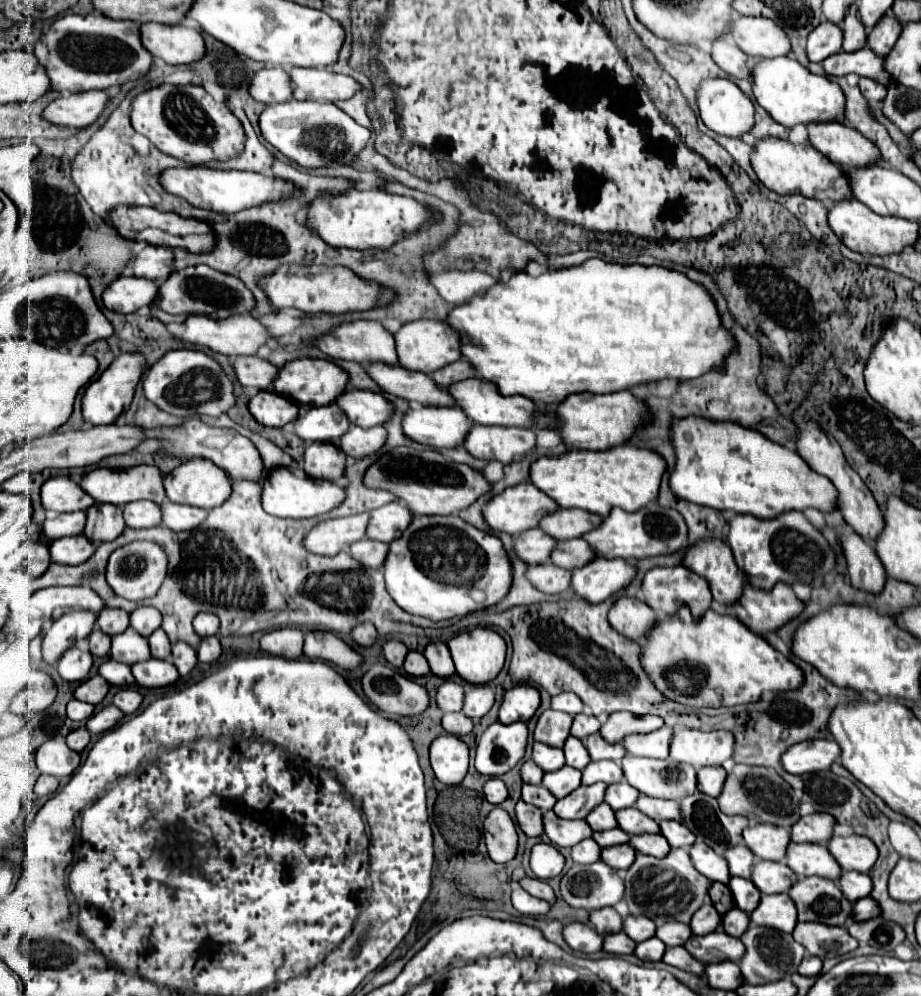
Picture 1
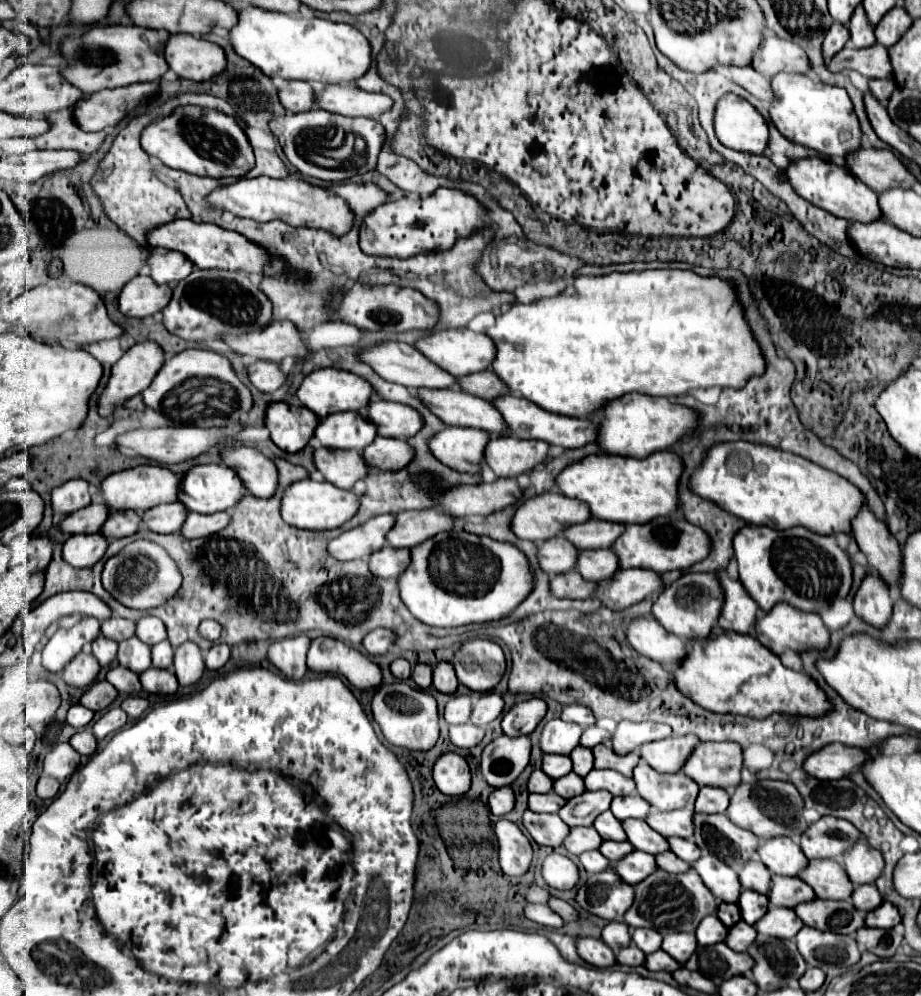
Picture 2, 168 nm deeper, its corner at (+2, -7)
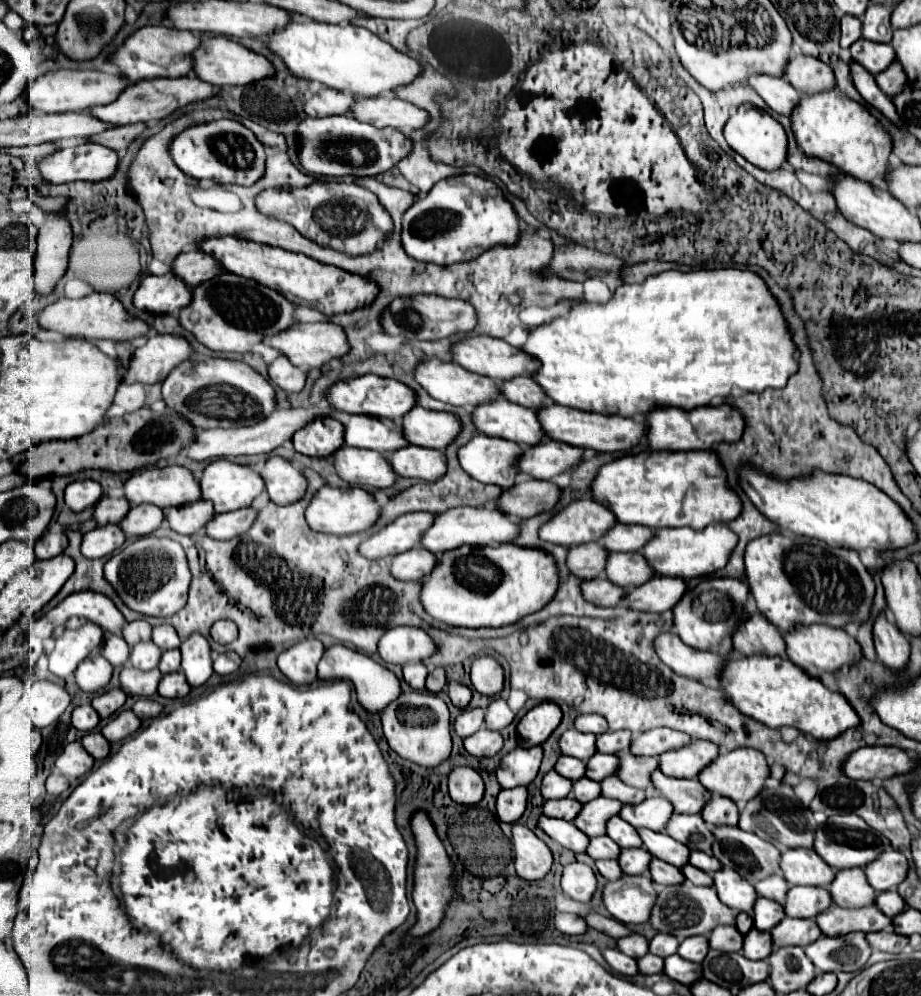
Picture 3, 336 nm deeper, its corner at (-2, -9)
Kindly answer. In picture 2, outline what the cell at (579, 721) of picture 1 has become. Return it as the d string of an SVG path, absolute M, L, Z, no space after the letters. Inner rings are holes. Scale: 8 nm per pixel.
M589 726L583 730L583 738L581 738L581 746L587 746L587 748L595 748L597 744L603 744L611 740L611 734L607 730L601 730L597 726Z

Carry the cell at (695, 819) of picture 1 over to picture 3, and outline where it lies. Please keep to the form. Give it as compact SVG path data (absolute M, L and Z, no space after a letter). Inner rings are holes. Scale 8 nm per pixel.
M715 826L713 856L725 866L737 870L751 884L779 872L779 850L757 834L737 826Z

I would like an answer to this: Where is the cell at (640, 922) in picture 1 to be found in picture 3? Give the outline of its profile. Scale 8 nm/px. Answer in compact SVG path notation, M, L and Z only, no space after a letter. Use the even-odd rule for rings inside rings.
M655 934L653 940L649 942L649 952L655 954L655 956L671 956L677 952L677 946L679 946L679 940L675 936L669 936L669 934Z

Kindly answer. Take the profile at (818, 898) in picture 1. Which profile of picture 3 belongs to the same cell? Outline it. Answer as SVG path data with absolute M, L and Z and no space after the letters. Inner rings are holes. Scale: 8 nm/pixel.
M873 904L863 908L839 908L831 906L827 912L815 918L819 930L825 936L843 936L849 932L879 932L891 928L891 918L887 918Z

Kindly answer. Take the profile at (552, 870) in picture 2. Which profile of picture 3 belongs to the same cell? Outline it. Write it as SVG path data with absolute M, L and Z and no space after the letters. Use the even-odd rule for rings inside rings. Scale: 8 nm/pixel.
M567 864L561 874L561 890L577 902L589 902L597 888L593 870L587 864Z

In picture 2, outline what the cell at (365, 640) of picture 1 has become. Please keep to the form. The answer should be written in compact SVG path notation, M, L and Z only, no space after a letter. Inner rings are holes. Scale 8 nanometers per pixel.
M379 628L367 634L367 638L363 640L363 646L371 656L381 656L381 654L387 654L387 650L397 642L397 638L399 636L393 630Z

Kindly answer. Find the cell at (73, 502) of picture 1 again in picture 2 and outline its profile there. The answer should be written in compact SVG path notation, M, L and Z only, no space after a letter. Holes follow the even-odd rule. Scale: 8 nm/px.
M69 480L51 492L51 504L55 512L73 514L91 504L89 484L85 480Z

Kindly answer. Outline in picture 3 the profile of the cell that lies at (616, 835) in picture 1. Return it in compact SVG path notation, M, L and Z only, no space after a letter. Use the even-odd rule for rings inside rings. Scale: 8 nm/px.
M621 848L617 858L623 874L645 874L651 862L651 854L643 848Z

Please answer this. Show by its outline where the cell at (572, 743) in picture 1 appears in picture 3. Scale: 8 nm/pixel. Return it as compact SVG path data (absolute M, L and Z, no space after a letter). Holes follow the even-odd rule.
M595 752L595 756L591 756L591 760L587 760L587 768L585 768L585 776L591 778L591 780L597 780L601 782L605 776L613 774L619 766L619 760L617 756L611 756L611 754L601 754L601 752Z

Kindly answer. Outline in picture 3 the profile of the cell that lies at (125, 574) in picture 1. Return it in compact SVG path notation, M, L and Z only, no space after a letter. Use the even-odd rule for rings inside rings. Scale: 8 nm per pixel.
M143 536L107 560L105 578L131 610L145 616L171 616L187 602L191 572L187 568L185 552L177 542Z

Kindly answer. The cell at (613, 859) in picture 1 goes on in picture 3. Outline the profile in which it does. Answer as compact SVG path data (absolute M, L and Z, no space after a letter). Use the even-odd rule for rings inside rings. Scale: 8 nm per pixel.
M651 860L649 864L649 876L655 884L671 886L671 884L681 884L685 878L679 868L671 868L671 864L663 864L663 860Z

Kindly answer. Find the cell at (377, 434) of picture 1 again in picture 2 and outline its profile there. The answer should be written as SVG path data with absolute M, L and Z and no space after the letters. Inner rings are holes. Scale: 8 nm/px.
M377 436L365 450L363 458L369 466L397 472L403 470L415 456L415 450L407 444L407 440L397 438L381 438Z

